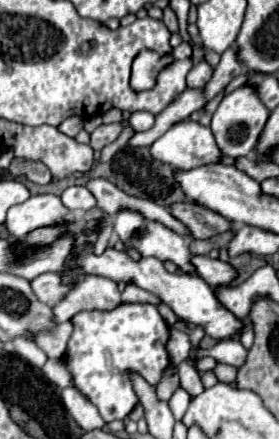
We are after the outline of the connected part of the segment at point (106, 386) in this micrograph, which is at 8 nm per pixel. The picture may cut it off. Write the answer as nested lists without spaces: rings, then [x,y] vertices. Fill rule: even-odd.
[[[122,303],[112,311],[82,311],[76,317],[72,317],[72,321],[74,321],[74,333],[68,341],[66,367],[74,375],[74,387],[80,389],[98,407],[106,423],[114,419],[126,419],[134,409],[134,405],[138,403],[138,397],[130,385],[128,373],[136,371],[142,375],[142,371],[152,371],[152,383],[158,385],[164,369],[170,365],[170,359],[166,353],[168,325],[164,323],[156,307],[146,303]]]

